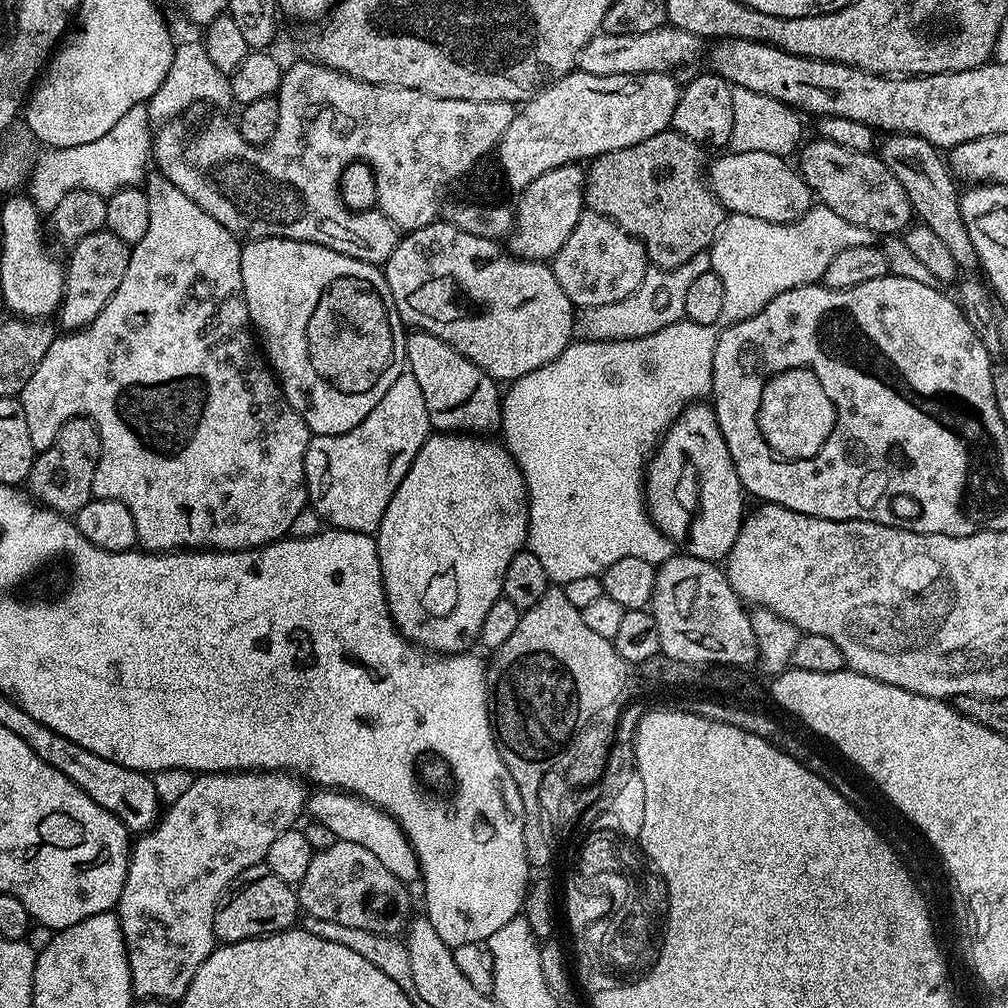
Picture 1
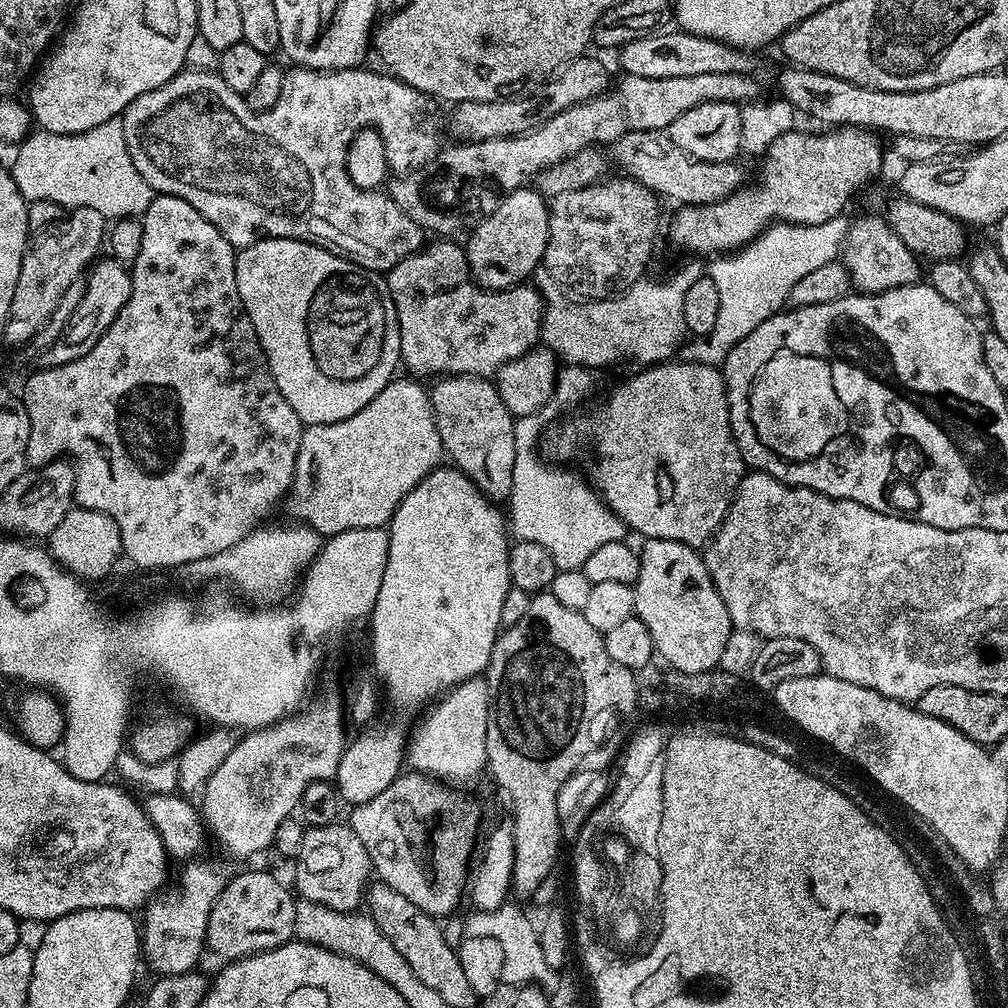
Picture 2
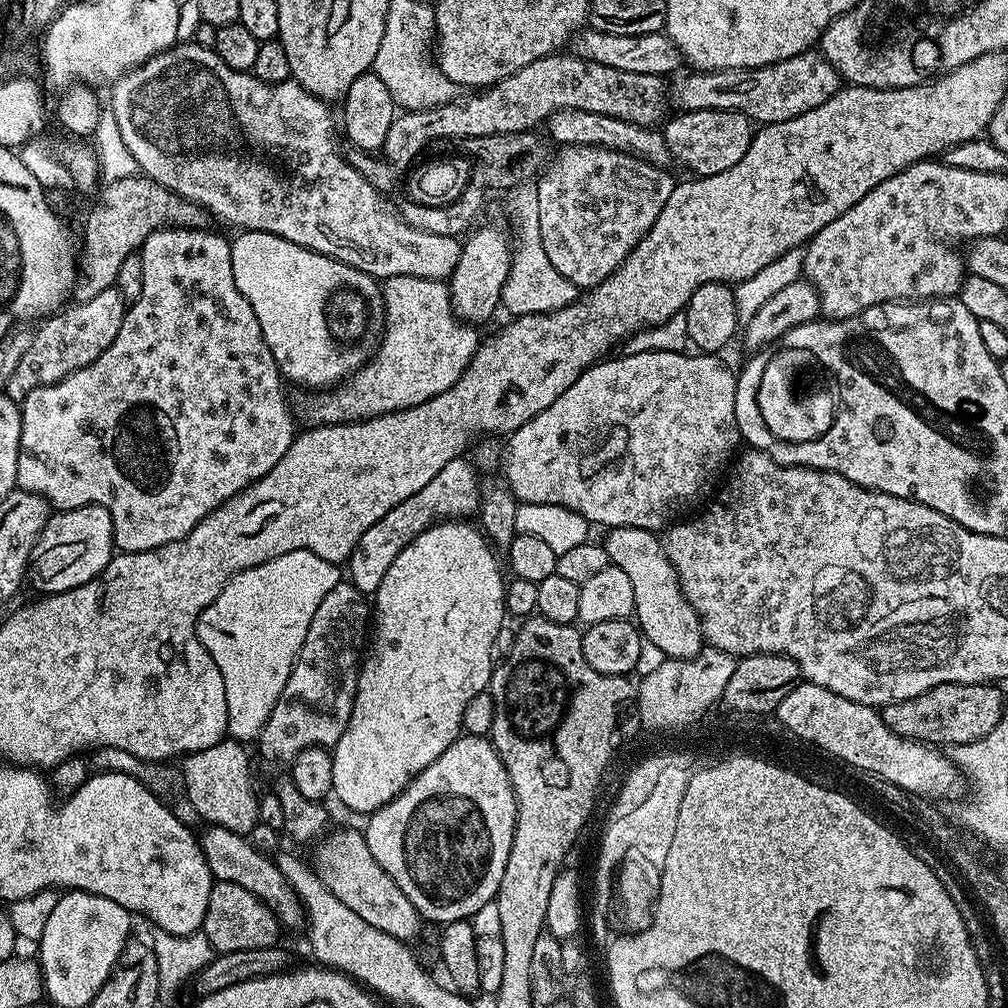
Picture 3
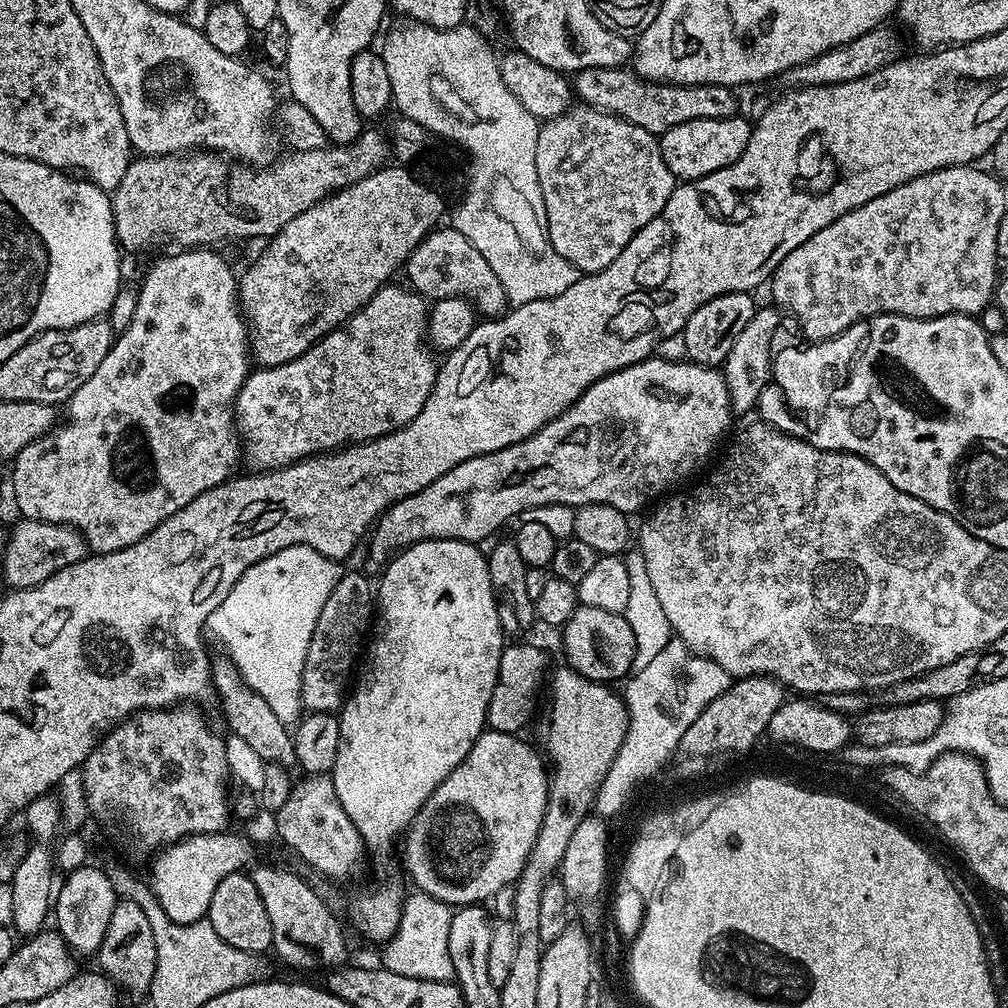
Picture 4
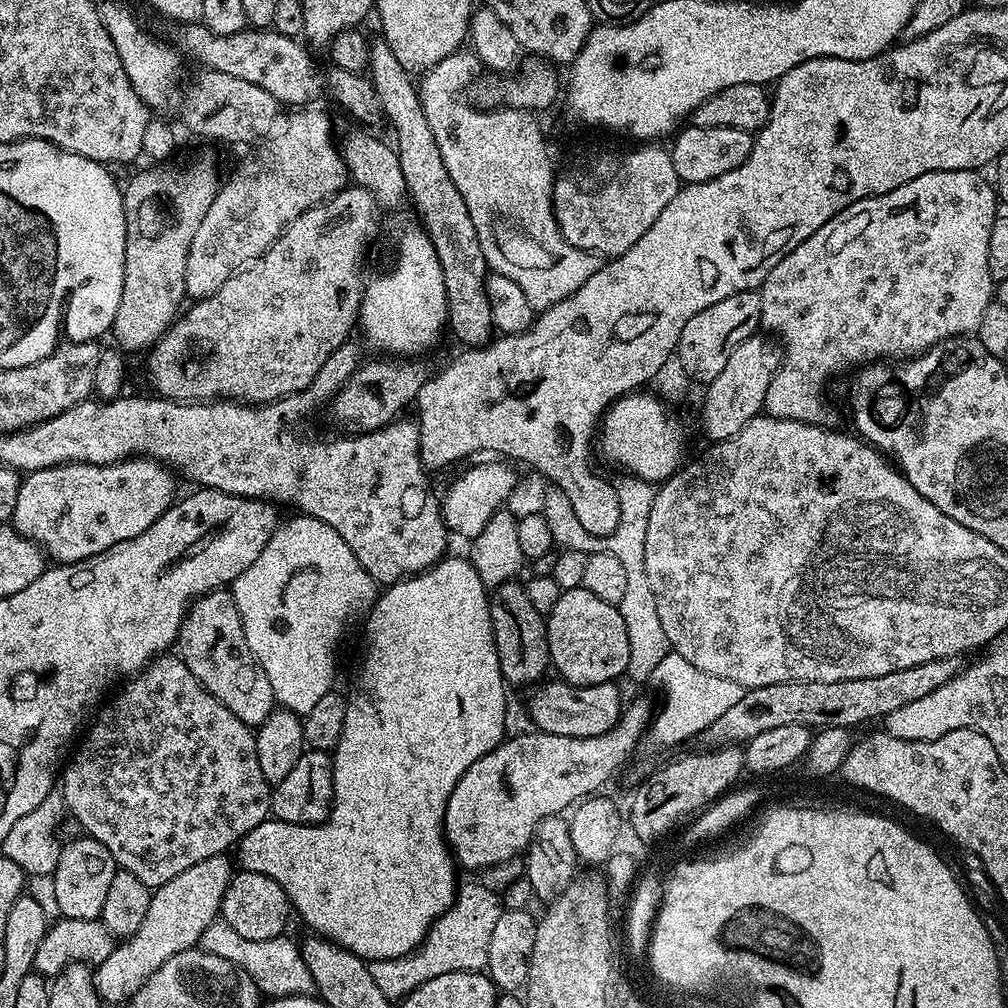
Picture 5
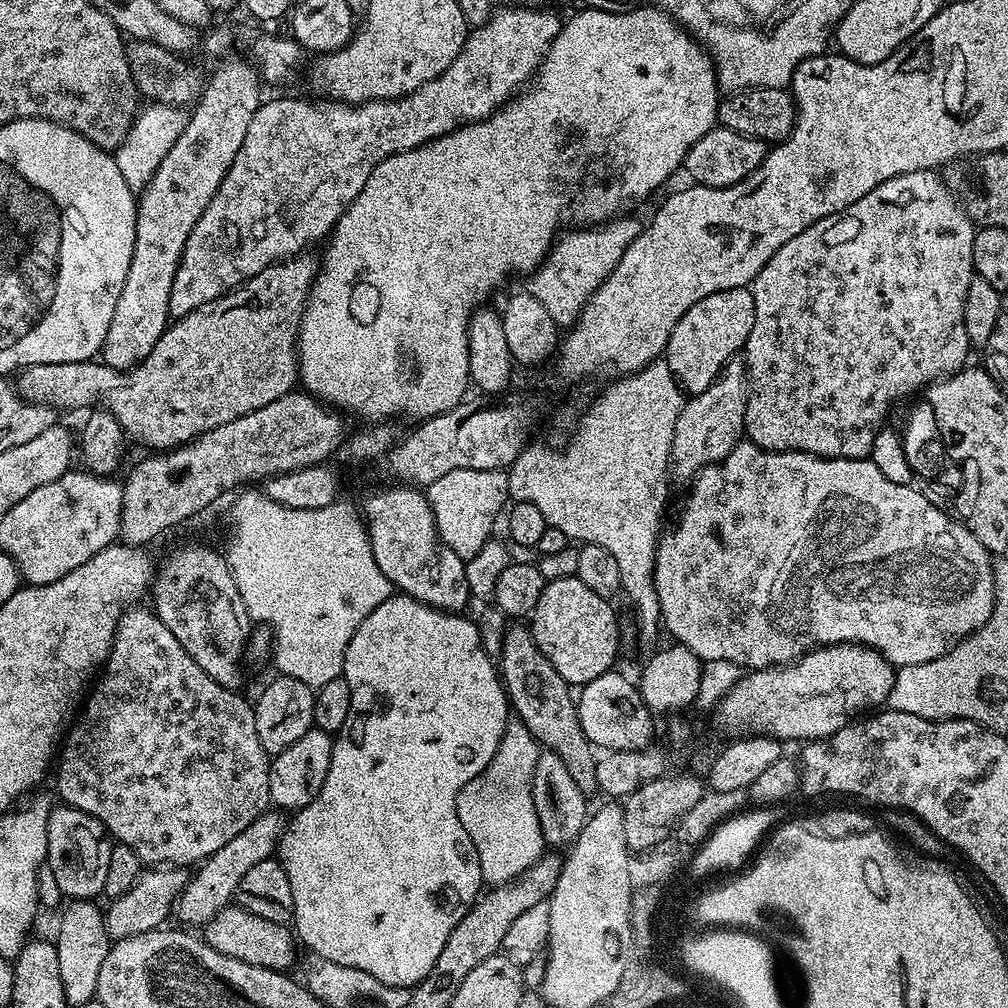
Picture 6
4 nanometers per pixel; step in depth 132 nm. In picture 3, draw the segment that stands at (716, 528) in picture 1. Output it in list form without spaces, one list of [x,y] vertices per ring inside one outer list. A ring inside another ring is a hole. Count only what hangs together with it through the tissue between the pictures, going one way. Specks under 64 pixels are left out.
[[[683,350],[680,352],[620,354],[620,356],[613,355],[611,358],[605,358],[589,366],[576,379],[574,386],[570,386],[570,390],[566,390],[566,394],[562,394],[562,398],[550,402],[550,406],[546,406],[546,410],[542,410],[542,414],[530,418],[530,422],[522,425],[517,432],[511,433],[507,437],[508,445],[505,443],[502,448],[502,469],[504,468],[502,480],[508,485],[508,489],[512,491],[512,495],[516,497],[517,501],[526,504],[560,504],[562,507],[576,511],[582,518],[588,520],[589,525],[601,524],[601,529],[604,530],[634,526],[655,533],[667,529],[673,521],[683,517],[685,515],[683,512],[687,508],[692,508],[695,504],[700,503],[703,505],[713,495],[718,481],[725,475],[729,465],[733,463],[742,444],[742,437],[738,430],[738,418],[734,414],[737,373],[731,372],[720,361],[719,355],[692,354],[696,356],[687,356],[687,354],[688,352]]]

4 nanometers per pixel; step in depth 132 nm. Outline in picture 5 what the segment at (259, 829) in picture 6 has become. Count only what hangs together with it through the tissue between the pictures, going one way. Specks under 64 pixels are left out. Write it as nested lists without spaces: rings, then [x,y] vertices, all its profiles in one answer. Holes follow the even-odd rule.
[[[227,855],[211,856],[155,889],[150,896],[146,918],[137,932],[117,943],[106,962],[95,965],[96,993],[101,1001],[105,1005],[127,1005],[166,958],[174,958],[174,954],[199,945],[203,931],[220,915],[220,903],[233,875],[234,864]]]

